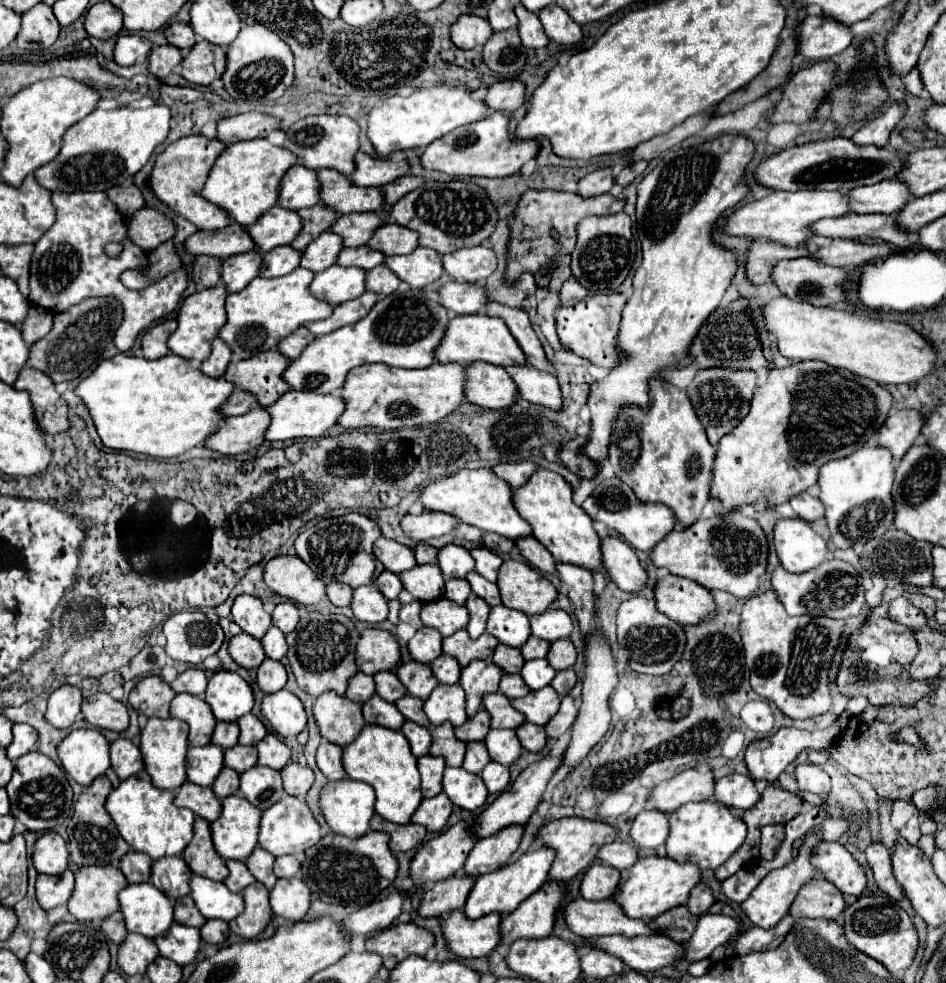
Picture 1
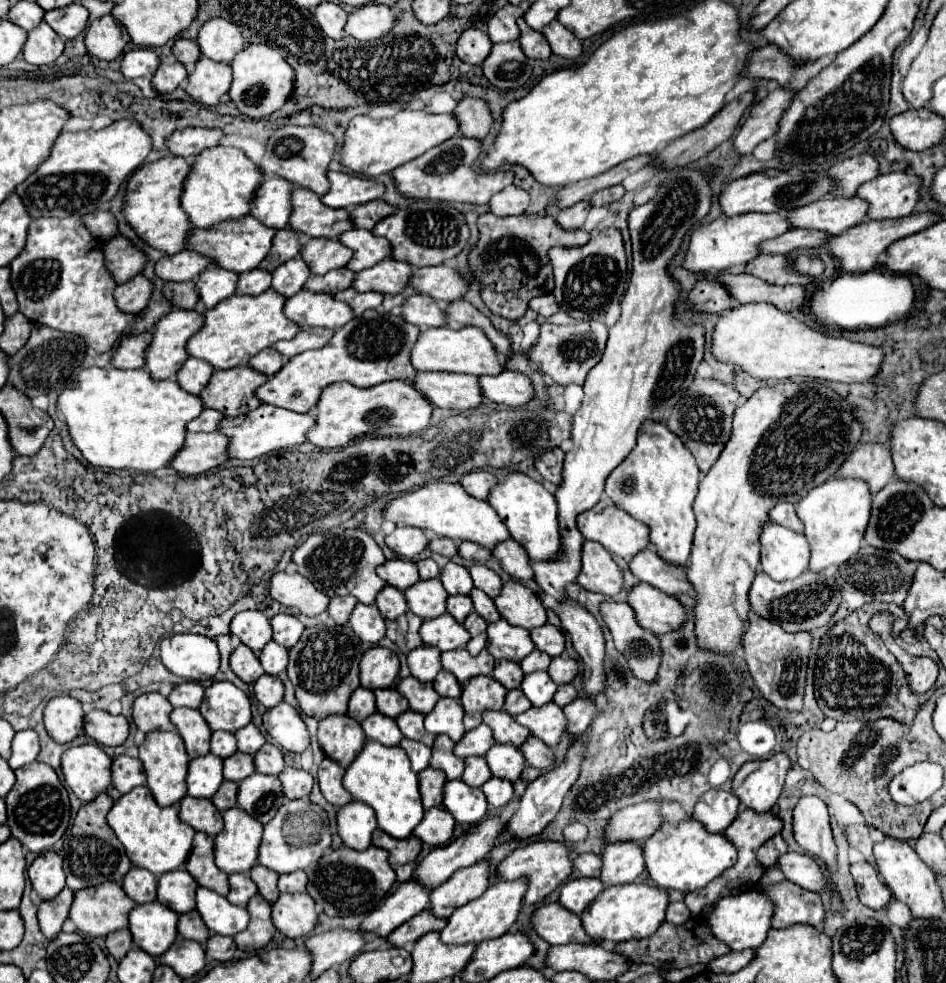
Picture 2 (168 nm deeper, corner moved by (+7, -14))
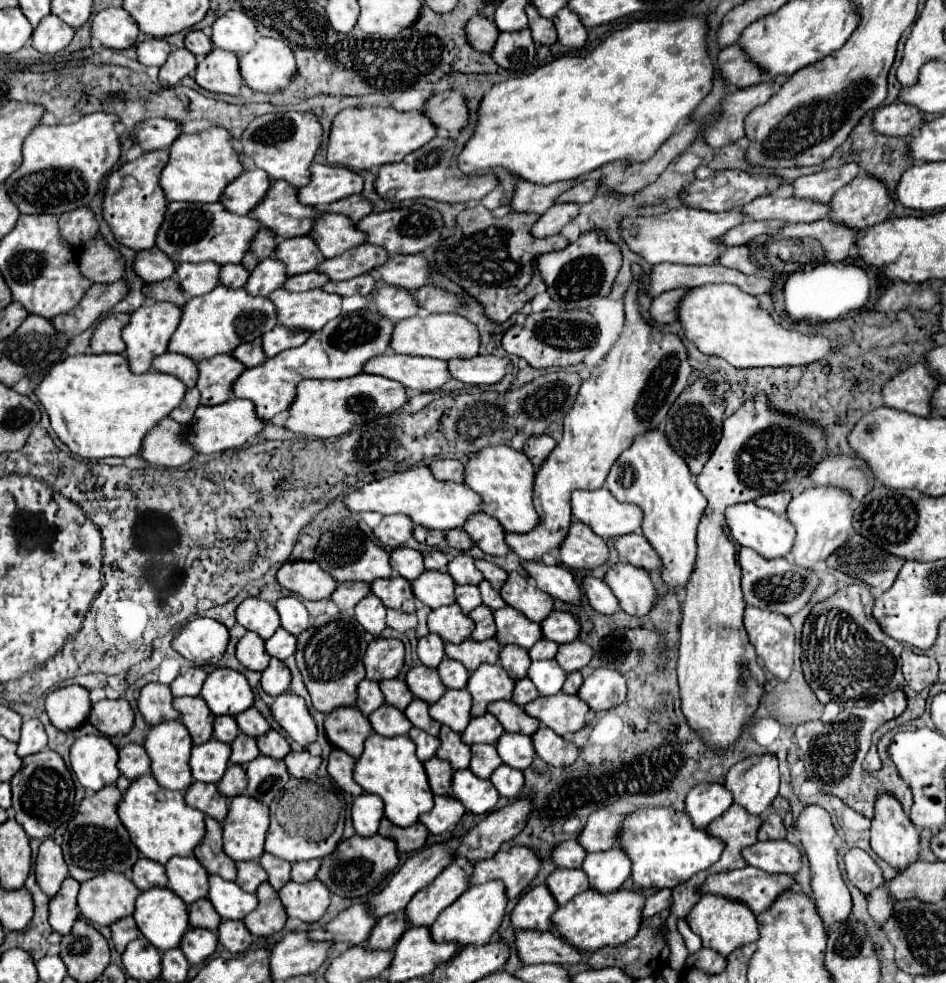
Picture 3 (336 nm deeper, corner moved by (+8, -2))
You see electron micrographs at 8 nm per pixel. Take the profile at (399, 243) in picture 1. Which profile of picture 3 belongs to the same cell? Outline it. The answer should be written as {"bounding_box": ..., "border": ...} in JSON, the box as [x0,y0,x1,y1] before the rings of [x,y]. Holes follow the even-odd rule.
{"bounding_box":[307,212,365,258],"border":[[[321,212],[315,218],[313,230],[307,236],[315,240],[325,258],[335,258],[341,252],[365,242],[365,234],[361,234],[351,220],[329,212]]]}

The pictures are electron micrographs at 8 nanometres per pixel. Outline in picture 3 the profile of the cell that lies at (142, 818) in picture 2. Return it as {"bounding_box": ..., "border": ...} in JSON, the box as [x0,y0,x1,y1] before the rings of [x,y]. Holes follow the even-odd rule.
{"bounding_box":[117,774,205,864],"border":[[[145,774],[133,780],[123,800],[119,802],[117,812],[139,852],[159,864],[167,864],[167,860],[173,856],[191,856],[205,836],[205,814],[189,808],[181,792],[161,788],[153,774]]]}

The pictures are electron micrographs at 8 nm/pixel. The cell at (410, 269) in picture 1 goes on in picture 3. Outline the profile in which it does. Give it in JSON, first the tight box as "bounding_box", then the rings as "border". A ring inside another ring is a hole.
{"bounding_box":[315,244,387,282],"border":[[[359,244],[357,248],[351,248],[341,256],[323,260],[315,270],[325,272],[331,282],[339,282],[339,280],[349,280],[353,276],[367,274],[375,266],[383,264],[385,260],[387,260],[387,252],[383,248],[377,248],[373,244]]]}

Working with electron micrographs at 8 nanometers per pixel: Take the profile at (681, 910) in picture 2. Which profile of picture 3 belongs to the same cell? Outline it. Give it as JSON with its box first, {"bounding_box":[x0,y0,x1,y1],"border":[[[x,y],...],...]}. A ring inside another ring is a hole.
{"bounding_box":[643,888,671,918],"border":[[[663,888],[663,890],[657,890],[655,894],[651,894],[647,900],[645,900],[645,906],[643,906],[643,918],[649,918],[649,916],[655,916],[659,914],[661,910],[665,908],[671,908],[671,890]]]}

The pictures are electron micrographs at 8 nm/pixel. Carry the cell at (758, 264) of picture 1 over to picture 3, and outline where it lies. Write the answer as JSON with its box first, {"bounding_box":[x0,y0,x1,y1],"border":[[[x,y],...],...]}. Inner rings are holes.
{"bounding_box":[649,288,685,324],"border":[[[685,288],[683,290],[669,290],[669,292],[663,292],[657,298],[653,298],[651,308],[649,308],[651,318],[659,324],[675,322],[677,320],[677,306],[679,306],[679,300],[683,294],[685,294]]]}

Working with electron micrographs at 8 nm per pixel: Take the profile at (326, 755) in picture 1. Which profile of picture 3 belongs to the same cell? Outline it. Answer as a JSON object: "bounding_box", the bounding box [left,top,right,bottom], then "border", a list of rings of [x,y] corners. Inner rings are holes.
{"bounding_box":[327,748,363,796],"border":[[[335,748],[331,752],[329,764],[327,764],[329,776],[345,792],[349,792],[353,796],[359,796],[359,794],[363,794],[363,788],[353,780],[353,768],[355,768],[355,758],[351,758],[347,752],[343,752],[339,748]]]}

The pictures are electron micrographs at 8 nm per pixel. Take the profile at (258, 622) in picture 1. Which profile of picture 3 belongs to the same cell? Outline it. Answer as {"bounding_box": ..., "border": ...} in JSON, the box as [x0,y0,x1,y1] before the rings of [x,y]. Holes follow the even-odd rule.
{"bounding_box":[237,598,281,640],"border":[[[247,598],[239,604],[237,622],[247,630],[257,632],[265,640],[271,638],[275,634],[275,630],[281,626],[275,606],[271,602],[259,600],[259,598]]]}

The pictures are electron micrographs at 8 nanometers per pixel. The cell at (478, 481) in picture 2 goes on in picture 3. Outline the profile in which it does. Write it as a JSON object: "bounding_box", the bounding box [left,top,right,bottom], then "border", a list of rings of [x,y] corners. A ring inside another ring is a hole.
{"bounding_box":[429,460,463,482],"border":[[[433,460],[429,470],[441,482],[463,482],[463,464],[459,460]]]}

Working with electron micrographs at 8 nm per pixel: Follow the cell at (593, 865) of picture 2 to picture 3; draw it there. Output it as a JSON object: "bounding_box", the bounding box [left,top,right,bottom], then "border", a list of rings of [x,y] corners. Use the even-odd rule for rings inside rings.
{"bounding_box":[551,840,587,868],"border":[[[565,840],[557,844],[551,852],[551,860],[555,868],[581,868],[587,852],[577,844],[577,840]]]}

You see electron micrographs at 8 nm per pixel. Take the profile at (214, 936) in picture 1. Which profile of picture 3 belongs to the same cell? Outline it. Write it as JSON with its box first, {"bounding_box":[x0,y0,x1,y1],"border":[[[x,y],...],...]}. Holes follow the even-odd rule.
{"bounding_box":[217,920,253,954],"border":[[[223,920],[217,934],[219,934],[219,944],[231,954],[245,952],[253,942],[253,936],[245,928],[243,920]]]}

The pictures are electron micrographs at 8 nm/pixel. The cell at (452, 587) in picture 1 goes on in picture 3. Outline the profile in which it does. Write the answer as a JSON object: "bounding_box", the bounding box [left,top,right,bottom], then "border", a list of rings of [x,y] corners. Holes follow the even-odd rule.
{"bounding_box":[455,586,483,614],"border":[[[457,586],[455,588],[455,598],[457,598],[457,604],[463,608],[465,614],[469,614],[473,608],[483,604],[477,586]]]}

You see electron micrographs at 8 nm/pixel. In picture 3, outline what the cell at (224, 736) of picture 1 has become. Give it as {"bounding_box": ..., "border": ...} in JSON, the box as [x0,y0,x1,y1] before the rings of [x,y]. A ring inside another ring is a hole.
{"bounding_box":[213,716,239,742],"border":[[[215,716],[215,730],[213,730],[213,738],[221,740],[221,742],[233,742],[239,734],[239,726],[235,722],[233,716]]]}

